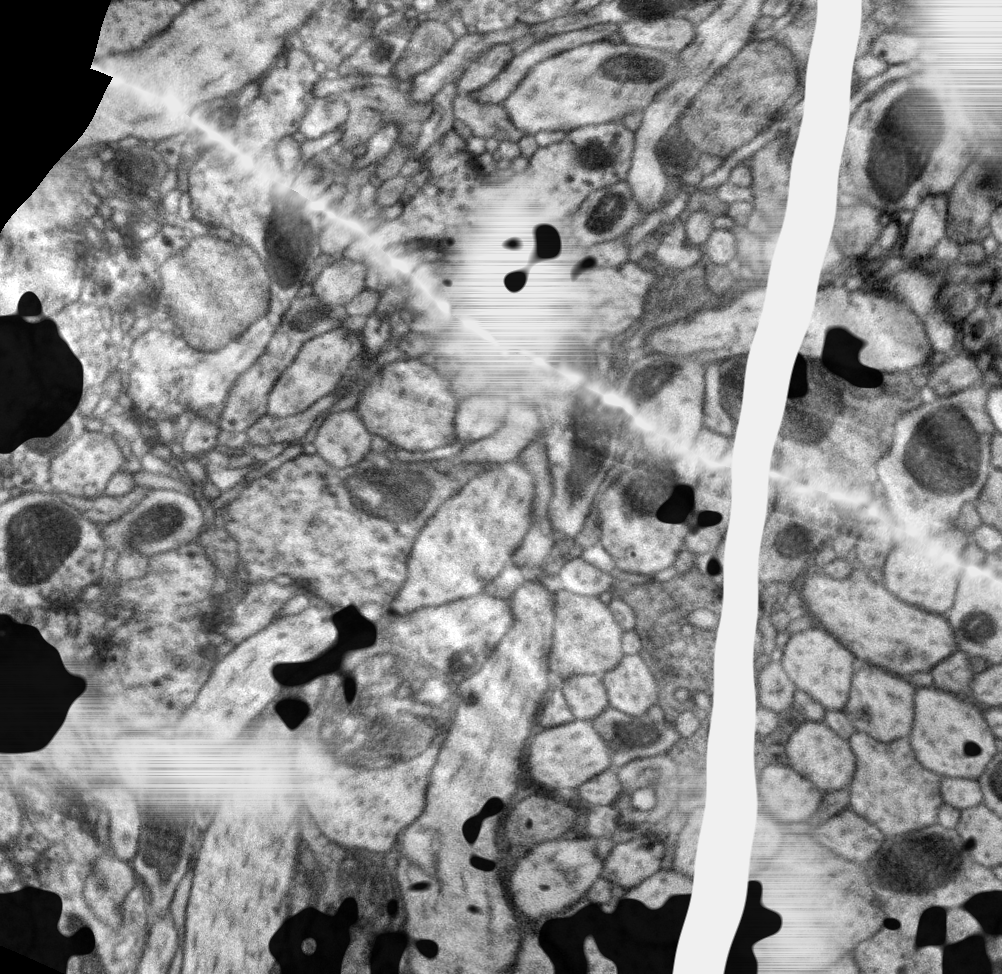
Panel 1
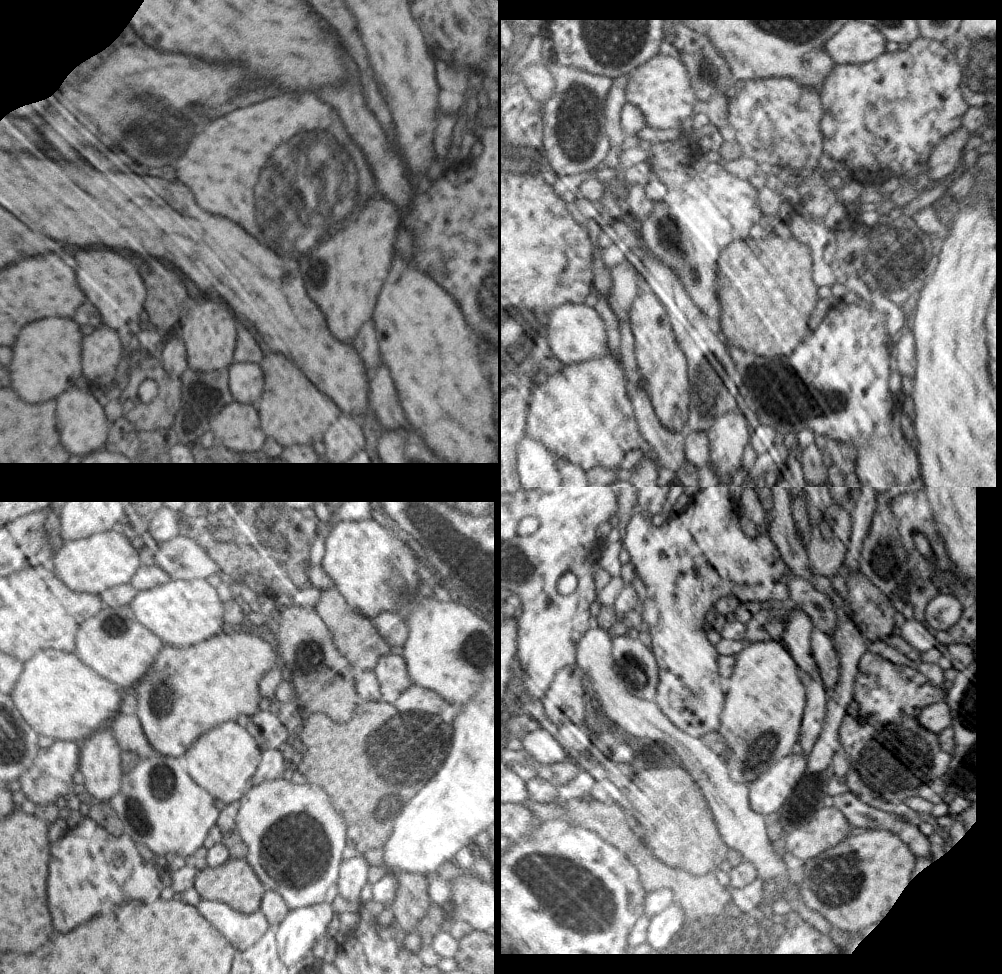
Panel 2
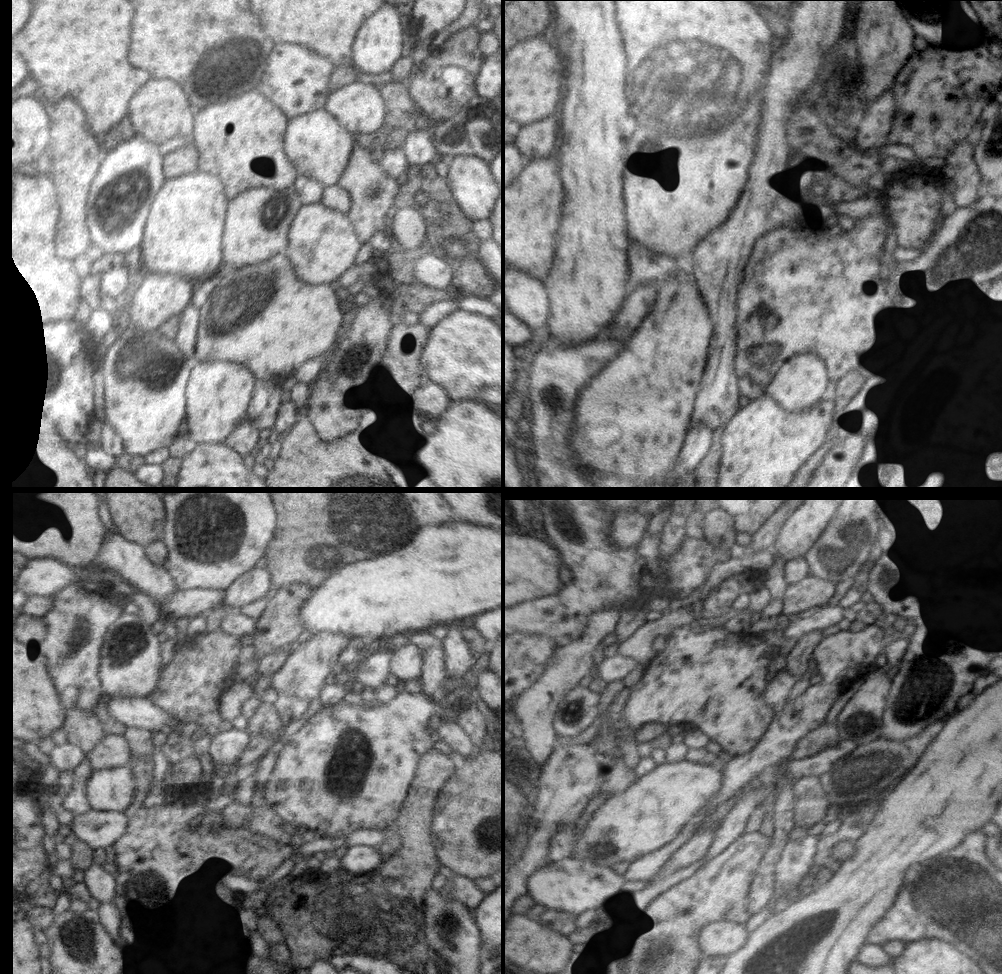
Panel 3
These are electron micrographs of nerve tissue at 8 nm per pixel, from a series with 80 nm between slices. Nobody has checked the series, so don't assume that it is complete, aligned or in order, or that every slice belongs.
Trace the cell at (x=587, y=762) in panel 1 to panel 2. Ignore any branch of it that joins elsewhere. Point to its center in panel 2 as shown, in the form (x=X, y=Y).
(x=209, y=333)

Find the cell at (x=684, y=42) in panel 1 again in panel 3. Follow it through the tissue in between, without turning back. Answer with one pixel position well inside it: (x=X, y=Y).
(x=572, y=886)

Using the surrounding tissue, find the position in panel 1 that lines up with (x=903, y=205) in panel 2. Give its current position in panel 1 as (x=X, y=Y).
(x=87, y=193)

